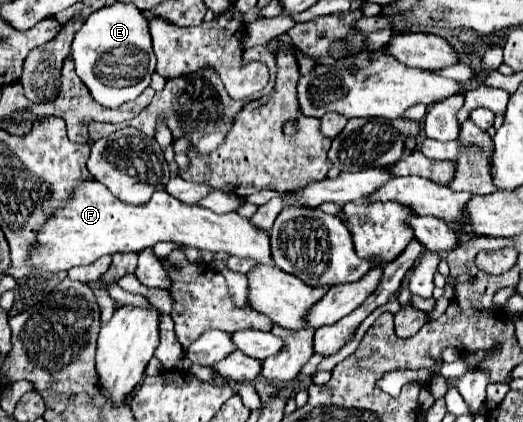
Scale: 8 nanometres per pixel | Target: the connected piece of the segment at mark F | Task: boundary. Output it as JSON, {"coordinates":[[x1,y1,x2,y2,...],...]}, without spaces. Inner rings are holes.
{"coordinates":[[82,180,72,188,72,194,70,194,66,206,54,210,54,214,36,232,34,248,30,252,30,258,26,260,26,266,34,268,34,270,62,272,62,270,70,270,74,266,92,264,104,254,116,254,116,252,136,252,138,254,146,248,152,248,158,242,174,242,174,244,192,246,192,248,200,248,200,250,208,250,208,252,226,252,226,254,232,254,238,258,252,258,260,264,272,262,270,236,262,234,262,230,254,230,254,226,250,226,250,220,238,216,236,212,216,214,216,212,202,208,198,204,190,206,180,200,174,200,174,196,166,194,166,190,154,192,146,204,138,204,138,206,124,204,98,180]]}

